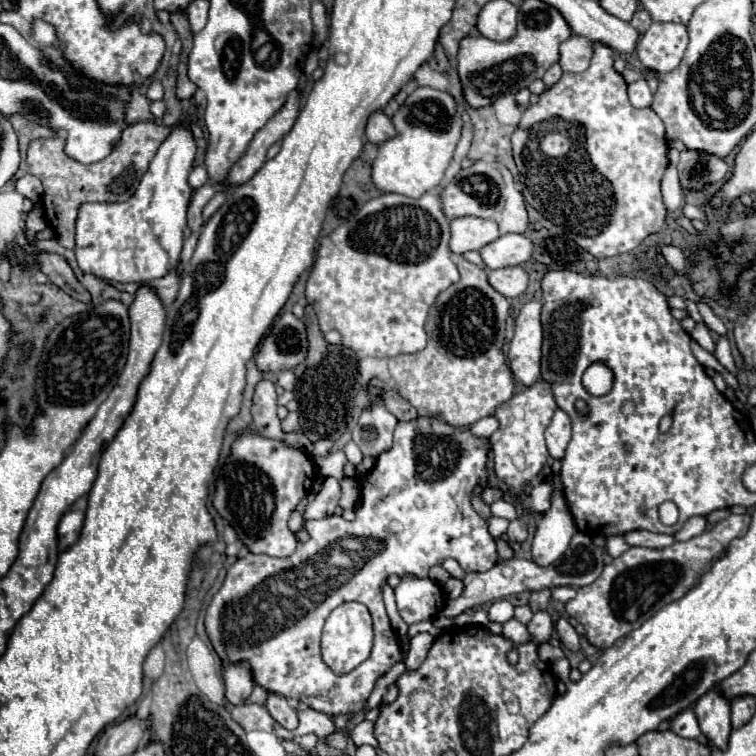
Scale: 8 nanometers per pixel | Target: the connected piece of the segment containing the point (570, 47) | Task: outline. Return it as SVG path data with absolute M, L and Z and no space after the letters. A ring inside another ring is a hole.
M570 36L560 44L560 66L564 72L584 72L592 58L592 42L584 36Z

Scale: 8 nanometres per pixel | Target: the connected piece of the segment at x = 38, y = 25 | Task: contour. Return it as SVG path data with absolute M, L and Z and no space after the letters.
M36 20L32 28L34 28L34 34L32 34L34 42L38 42L40 46L54 46L56 44L56 34L50 24L46 24L44 20Z

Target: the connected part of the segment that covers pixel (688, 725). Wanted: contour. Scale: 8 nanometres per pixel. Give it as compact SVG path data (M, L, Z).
M690 708L682 710L678 716L674 716L672 730L682 738L692 738L692 740L702 738L702 732L696 730L696 714Z

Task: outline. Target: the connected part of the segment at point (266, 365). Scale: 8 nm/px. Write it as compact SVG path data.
M284 312L262 340L256 364L262 372L280 372L300 364L306 358L306 350L308 342L304 322L292 312Z

